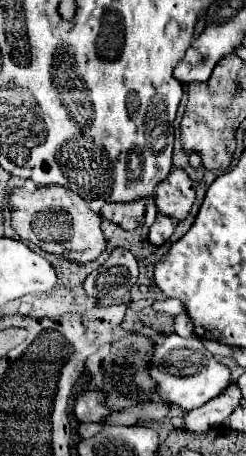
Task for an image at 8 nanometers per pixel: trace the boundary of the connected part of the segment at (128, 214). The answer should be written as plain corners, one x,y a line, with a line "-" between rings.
140,199
140,201
132,201
132,203
104,203
100,209
100,215
104,219
116,223
124,231
134,231
140,227
140,223
144,219
144,211
146,211
146,205

